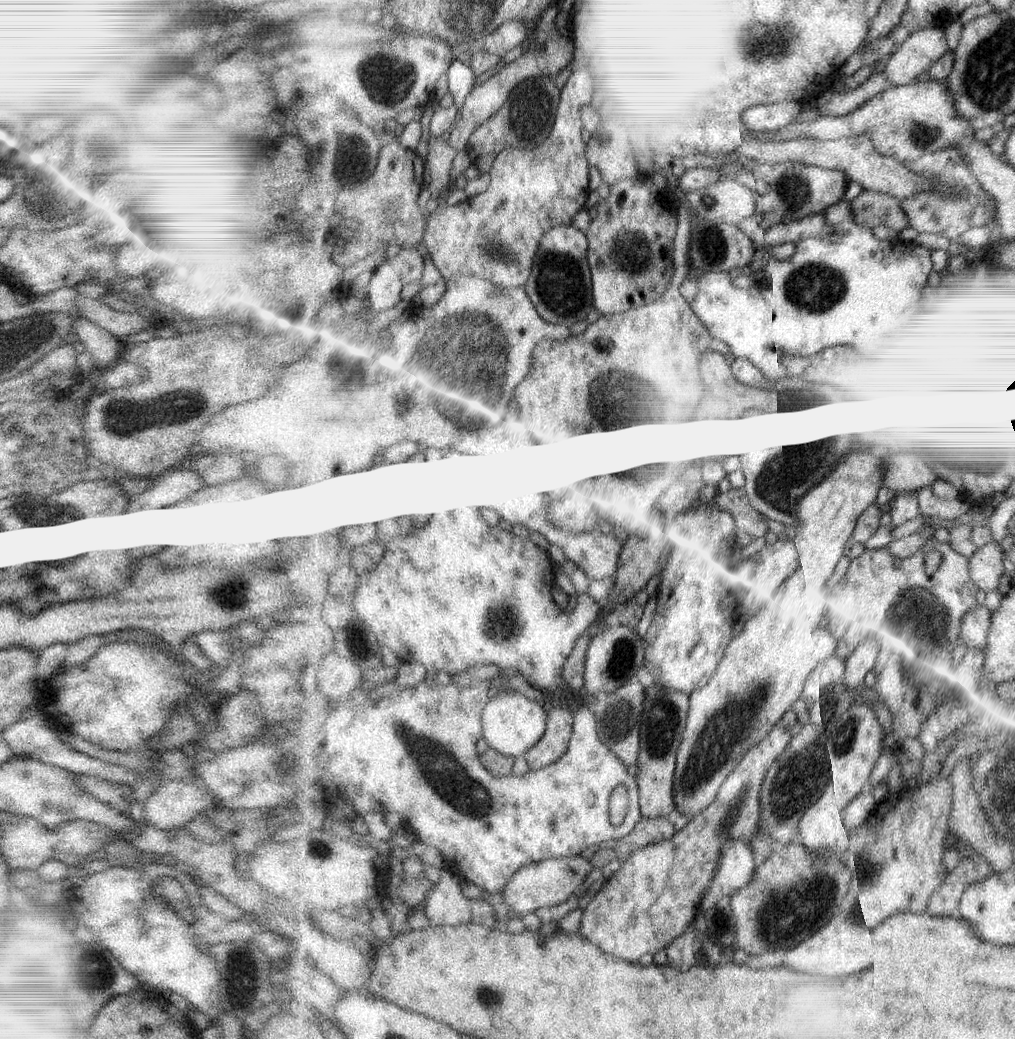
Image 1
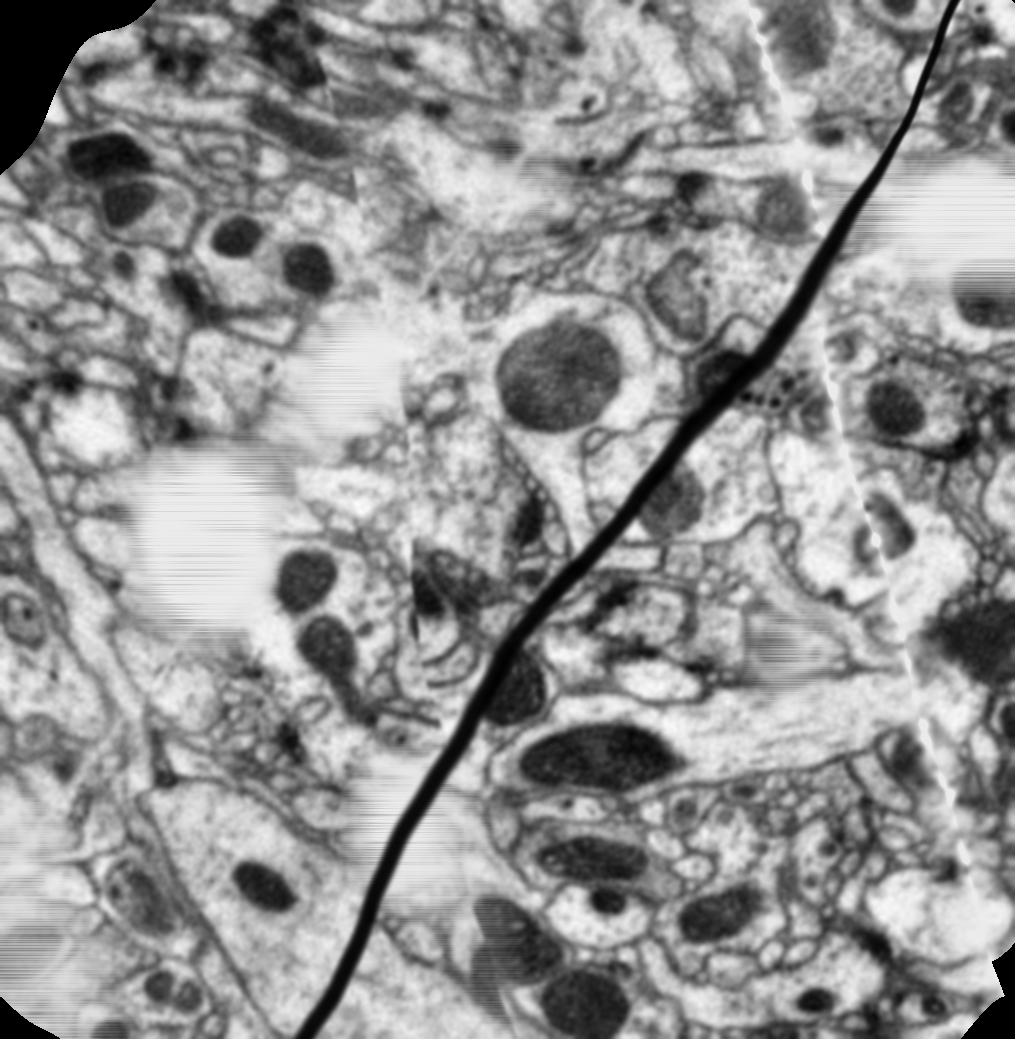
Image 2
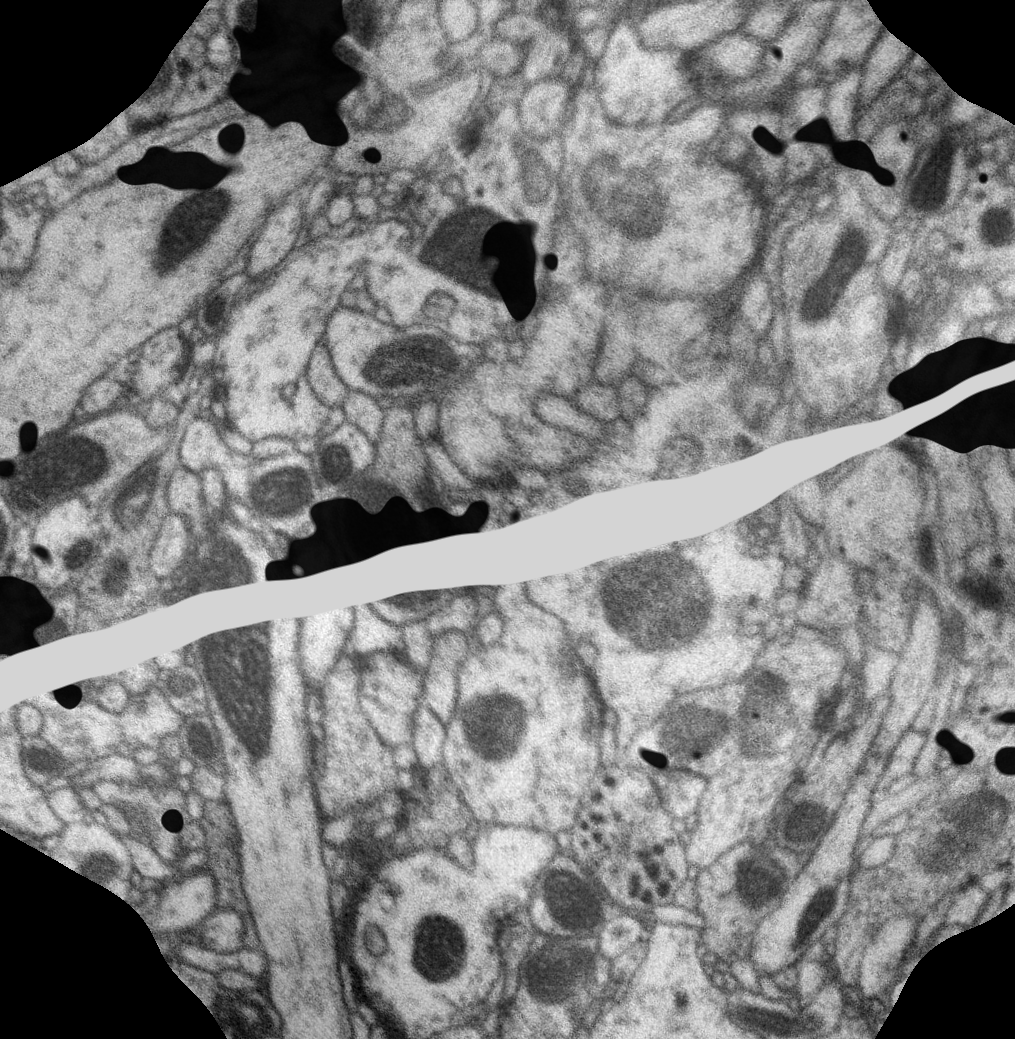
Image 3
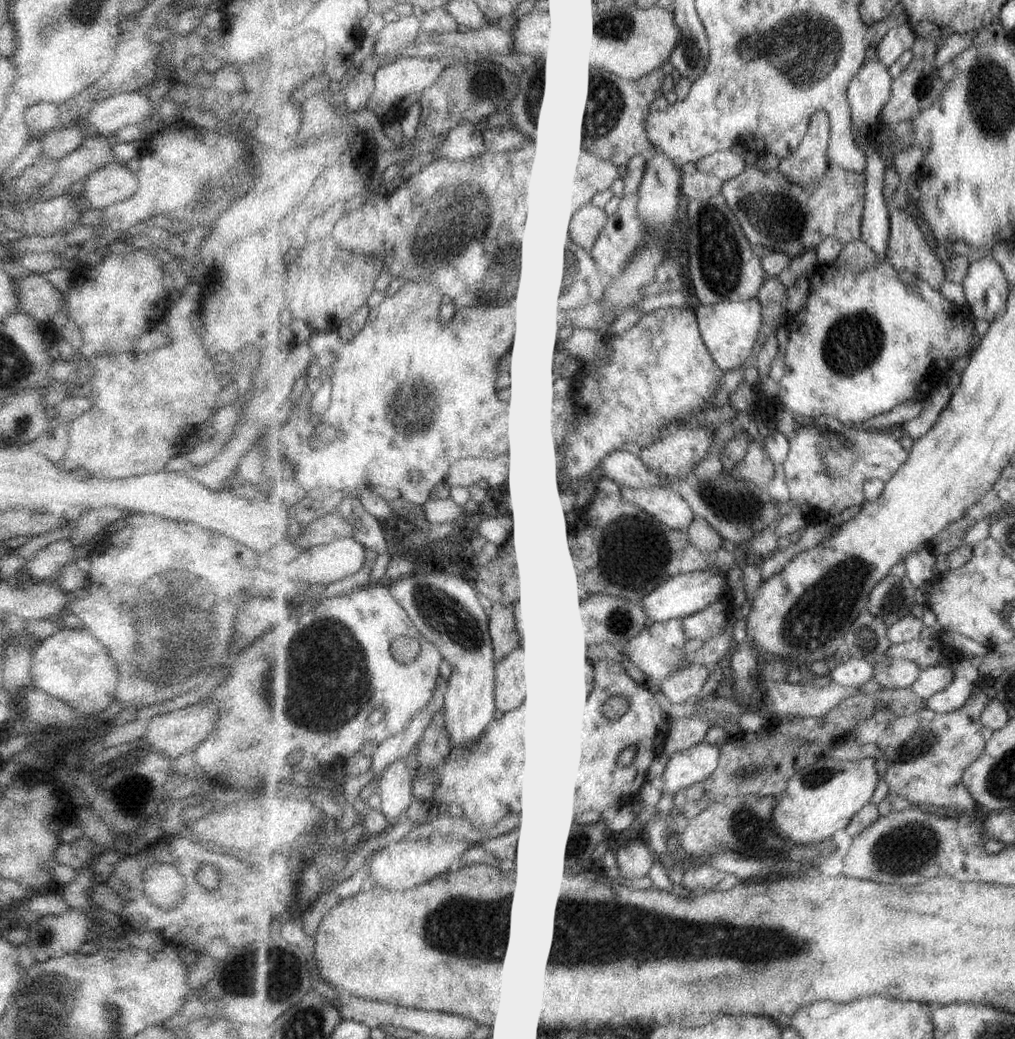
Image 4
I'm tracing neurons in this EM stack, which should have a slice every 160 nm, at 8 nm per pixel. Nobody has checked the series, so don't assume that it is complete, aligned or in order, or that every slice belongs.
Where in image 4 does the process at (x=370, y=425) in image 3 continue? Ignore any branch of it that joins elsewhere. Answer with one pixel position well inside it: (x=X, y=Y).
(x=505, y=636)

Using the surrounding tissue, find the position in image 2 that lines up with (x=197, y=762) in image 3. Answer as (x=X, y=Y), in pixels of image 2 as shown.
(x=761, y=790)

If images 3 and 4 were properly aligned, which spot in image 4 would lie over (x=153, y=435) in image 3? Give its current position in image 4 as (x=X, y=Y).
(x=705, y=806)

